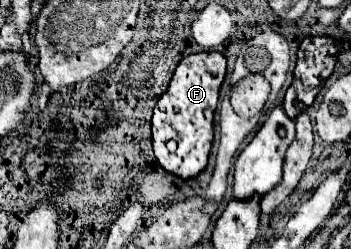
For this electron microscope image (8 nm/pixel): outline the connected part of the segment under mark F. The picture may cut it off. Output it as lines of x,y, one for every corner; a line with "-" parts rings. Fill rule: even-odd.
201,51
181,59
163,97
153,111
153,149
159,165
183,179
199,175
213,143
213,115
219,99
219,89
225,77
225,55
219,51
-
175,143
175,147
171,147

